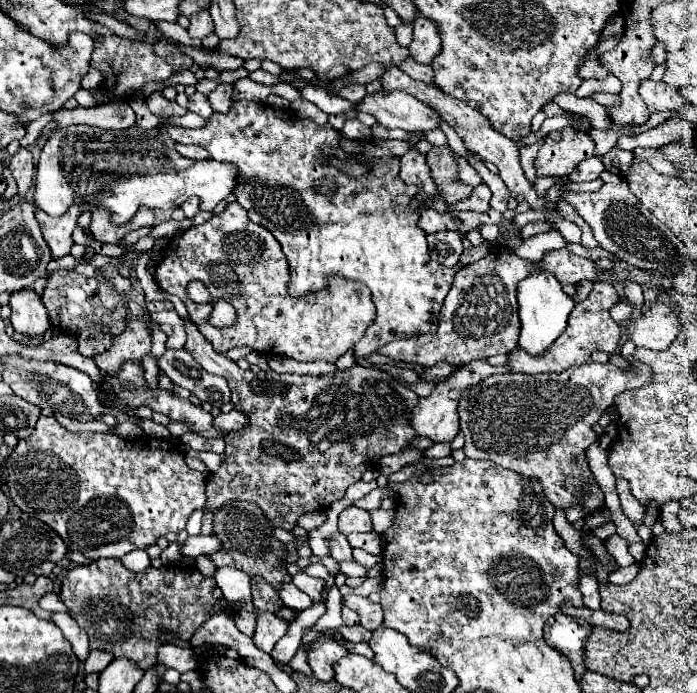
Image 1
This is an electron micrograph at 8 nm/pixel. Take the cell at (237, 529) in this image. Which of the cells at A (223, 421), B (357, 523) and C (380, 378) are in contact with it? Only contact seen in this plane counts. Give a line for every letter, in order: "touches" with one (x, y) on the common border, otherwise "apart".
A: apart
B: apart
C: touches (242, 500)

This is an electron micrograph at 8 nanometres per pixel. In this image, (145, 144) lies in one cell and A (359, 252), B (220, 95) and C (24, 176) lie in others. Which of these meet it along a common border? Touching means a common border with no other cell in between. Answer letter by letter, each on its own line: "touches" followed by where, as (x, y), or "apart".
A: touches (232, 166)
B: apart
C: touches (35, 172)

